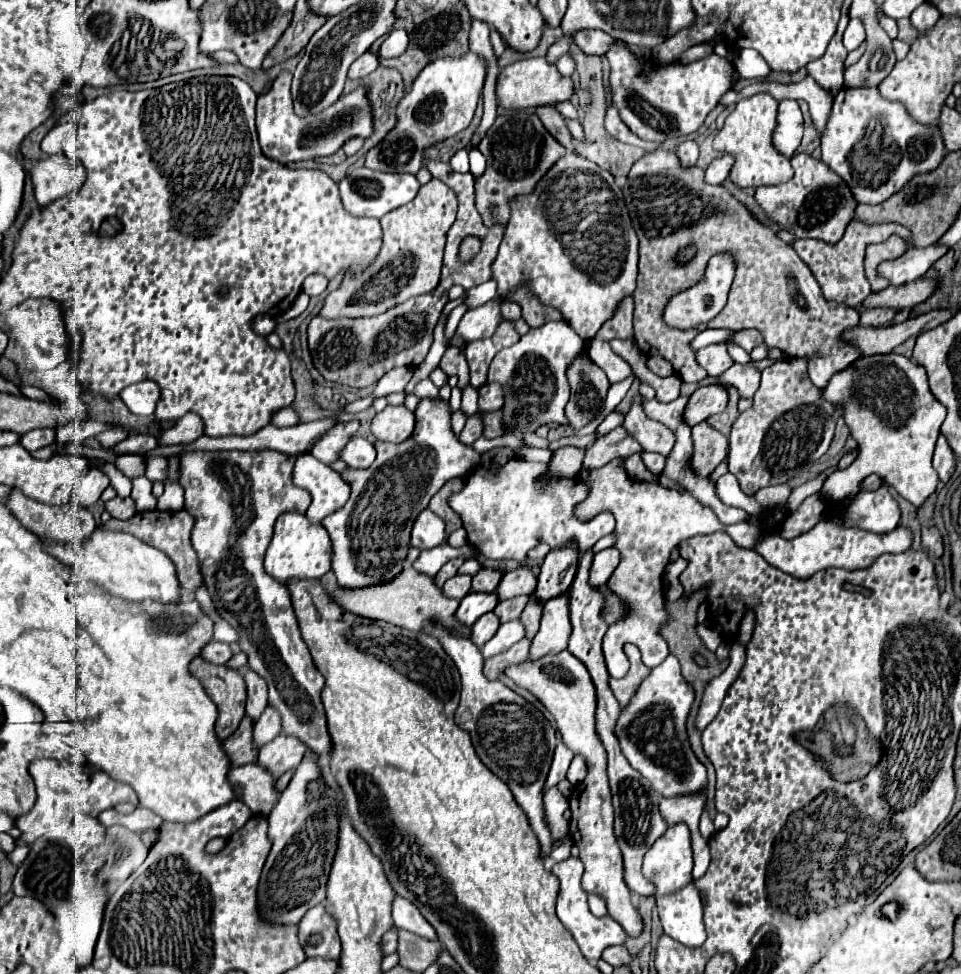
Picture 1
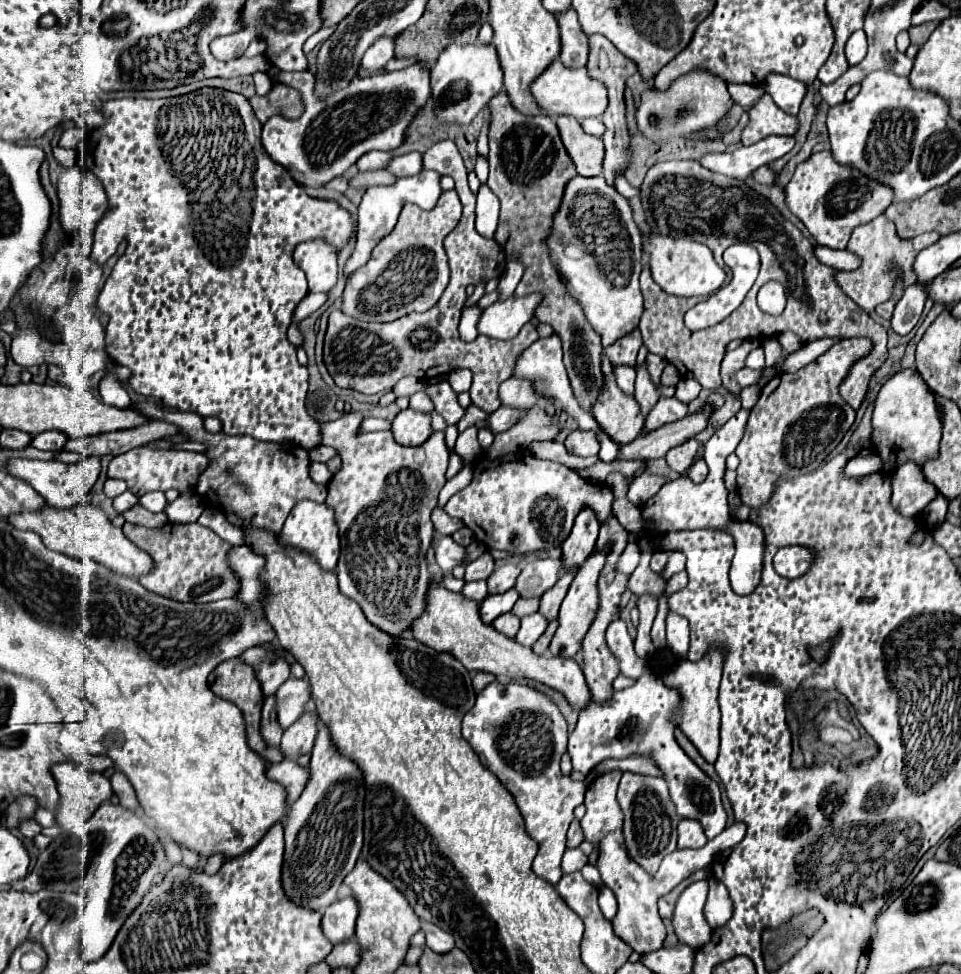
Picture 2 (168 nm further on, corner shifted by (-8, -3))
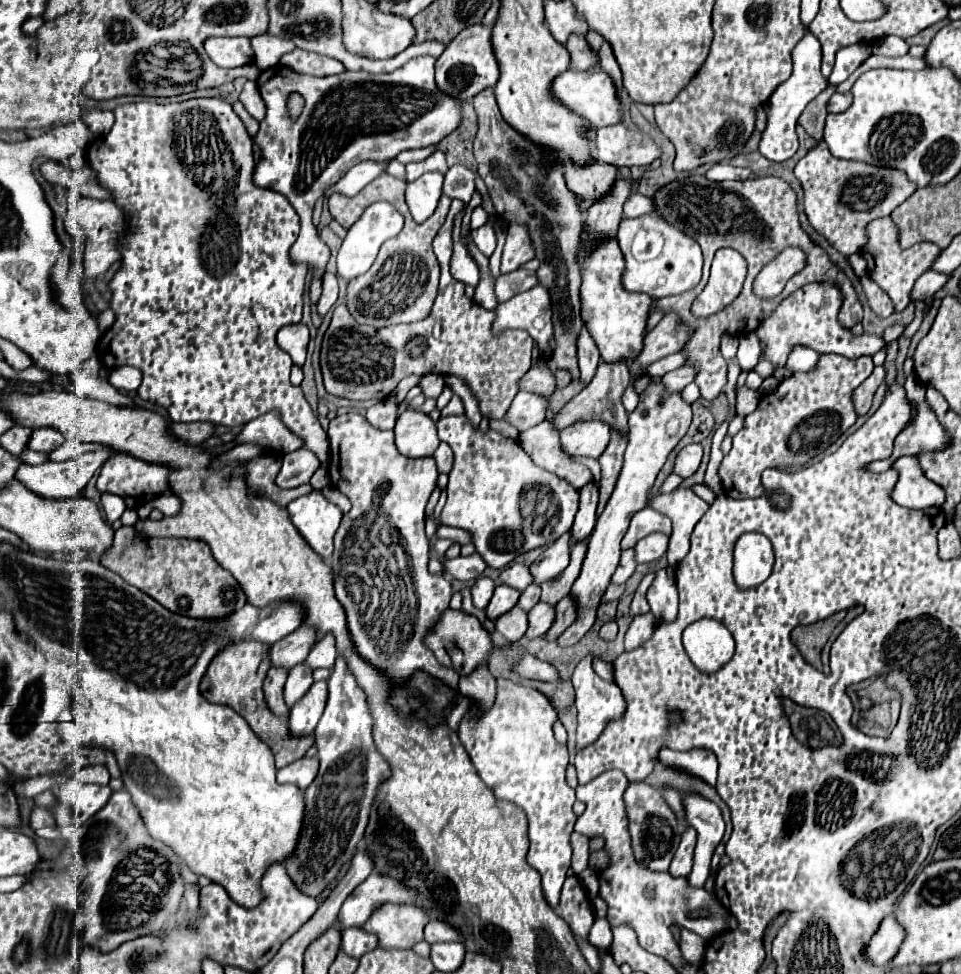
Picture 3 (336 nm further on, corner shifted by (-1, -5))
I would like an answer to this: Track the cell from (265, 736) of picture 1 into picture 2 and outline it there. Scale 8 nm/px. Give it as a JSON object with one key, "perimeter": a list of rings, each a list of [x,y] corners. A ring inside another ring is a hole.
{"perimeter":[[[289,677],[275,693],[275,709],[277,709],[277,723],[281,729],[287,729],[297,721],[297,717],[305,711],[307,703],[311,699],[309,681]]]}

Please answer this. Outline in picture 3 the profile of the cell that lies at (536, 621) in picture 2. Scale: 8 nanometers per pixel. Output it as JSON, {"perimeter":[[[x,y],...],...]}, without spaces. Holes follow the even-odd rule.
{"perimeter":[[[538,603],[528,611],[528,631],[526,631],[526,639],[534,639],[534,637],[542,637],[550,625],[554,623],[554,607],[546,605],[546,603]]]}

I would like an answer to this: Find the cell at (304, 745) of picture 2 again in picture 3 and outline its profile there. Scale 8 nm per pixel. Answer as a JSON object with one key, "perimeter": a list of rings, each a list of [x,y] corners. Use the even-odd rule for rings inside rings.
{"perimeter":[[[316,681],[308,689],[308,693],[298,703],[294,703],[294,707],[290,709],[290,731],[294,735],[306,735],[314,731],[316,723],[322,717],[326,697],[328,697],[328,683]]]}

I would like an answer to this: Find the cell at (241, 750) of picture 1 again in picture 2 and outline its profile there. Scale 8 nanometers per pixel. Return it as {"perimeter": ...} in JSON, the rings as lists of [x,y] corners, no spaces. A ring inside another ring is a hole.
{"perimeter":[[[267,697],[263,703],[263,713],[261,713],[261,735],[269,747],[277,747],[281,741],[281,727],[277,725],[275,717],[275,697]]]}

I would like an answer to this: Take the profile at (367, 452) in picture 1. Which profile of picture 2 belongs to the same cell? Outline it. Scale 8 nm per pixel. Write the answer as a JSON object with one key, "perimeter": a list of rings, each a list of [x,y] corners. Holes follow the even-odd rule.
{"perimeter":[[[319,447],[319,449],[309,451],[309,459],[311,461],[321,461],[321,463],[327,463],[335,455],[337,455],[337,449],[333,449],[333,447]]]}

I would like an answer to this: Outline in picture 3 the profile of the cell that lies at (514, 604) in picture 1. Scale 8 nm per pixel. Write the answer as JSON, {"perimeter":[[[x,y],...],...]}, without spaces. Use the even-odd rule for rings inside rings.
{"perimeter":[[[530,585],[526,591],[522,591],[518,605],[520,605],[524,611],[530,611],[538,601],[540,601],[540,587],[538,587],[538,585]]]}

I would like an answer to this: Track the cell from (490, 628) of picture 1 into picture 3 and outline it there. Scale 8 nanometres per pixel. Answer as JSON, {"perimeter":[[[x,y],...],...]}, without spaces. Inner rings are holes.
{"perimeter":[[[516,605],[514,609],[496,619],[496,633],[506,641],[520,641],[526,633],[526,625],[528,625],[526,611]]]}

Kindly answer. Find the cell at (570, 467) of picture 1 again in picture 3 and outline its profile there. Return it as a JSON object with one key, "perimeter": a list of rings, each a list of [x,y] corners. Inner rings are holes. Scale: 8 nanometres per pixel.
{"perimeter":[[[600,419],[576,421],[560,431],[560,441],[562,449],[572,457],[598,459],[610,441],[610,425]]]}

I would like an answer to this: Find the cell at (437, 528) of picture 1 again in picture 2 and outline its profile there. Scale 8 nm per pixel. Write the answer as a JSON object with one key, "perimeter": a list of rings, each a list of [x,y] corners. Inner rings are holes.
{"perimeter":[[[451,535],[433,537],[431,547],[433,547],[435,559],[443,571],[451,571],[453,567],[457,567],[465,555],[465,549],[461,545],[457,545]]]}

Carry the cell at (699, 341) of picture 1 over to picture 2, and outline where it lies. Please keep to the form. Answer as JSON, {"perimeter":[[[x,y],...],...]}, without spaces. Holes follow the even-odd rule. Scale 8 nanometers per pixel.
{"perimeter":[[[771,337],[771,339],[763,339],[761,341],[761,347],[765,351],[765,366],[772,367],[783,357],[783,345],[779,343],[777,337]]]}

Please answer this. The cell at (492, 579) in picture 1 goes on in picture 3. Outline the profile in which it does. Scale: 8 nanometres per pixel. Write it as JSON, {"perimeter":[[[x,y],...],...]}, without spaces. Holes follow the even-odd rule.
{"perimeter":[[[514,563],[514,565],[510,565],[510,567],[506,567],[502,571],[500,581],[506,583],[506,585],[510,585],[510,587],[514,587],[514,589],[518,589],[518,591],[524,591],[534,579],[530,577],[530,569],[526,565]]]}

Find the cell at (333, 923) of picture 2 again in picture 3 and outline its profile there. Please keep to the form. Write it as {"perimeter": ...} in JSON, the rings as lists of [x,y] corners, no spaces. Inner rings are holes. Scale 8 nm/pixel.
{"perimeter":[[[374,871],[350,897],[344,901],[336,927],[338,929],[348,929],[348,927],[362,927],[374,909],[378,909],[384,903],[396,903],[396,905],[410,905],[414,903],[418,893],[414,889],[406,889],[400,881],[394,881],[392,877],[382,877],[378,871]]]}

